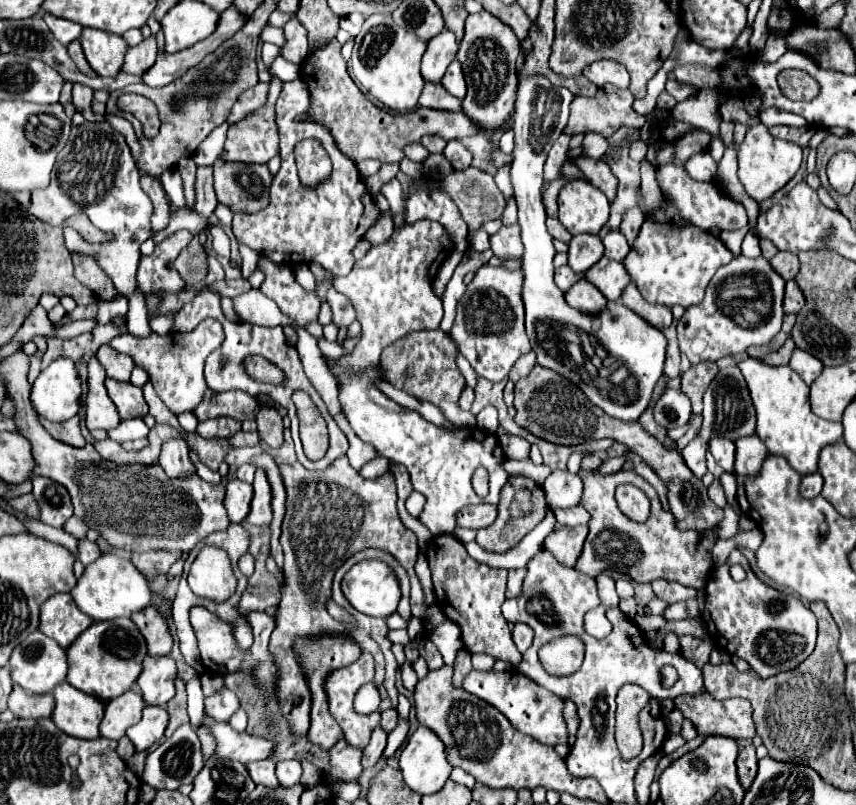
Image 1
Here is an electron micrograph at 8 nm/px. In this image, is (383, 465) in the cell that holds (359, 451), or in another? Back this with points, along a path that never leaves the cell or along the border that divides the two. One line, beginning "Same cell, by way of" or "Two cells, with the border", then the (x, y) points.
Two cells, with the border (359, 472), (362, 467), (376, 460), (380, 456)

